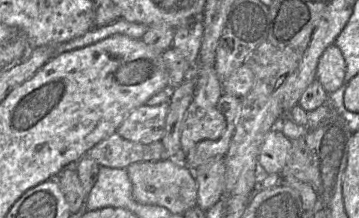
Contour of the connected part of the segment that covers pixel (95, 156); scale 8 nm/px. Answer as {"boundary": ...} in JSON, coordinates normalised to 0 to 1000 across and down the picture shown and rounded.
{"boundary":[[[323,606],[256,674],[242,711],[279,761],[351,775],[359,757],[396,739],[460,729],[448,647],[390,661],[357,647]]]}

